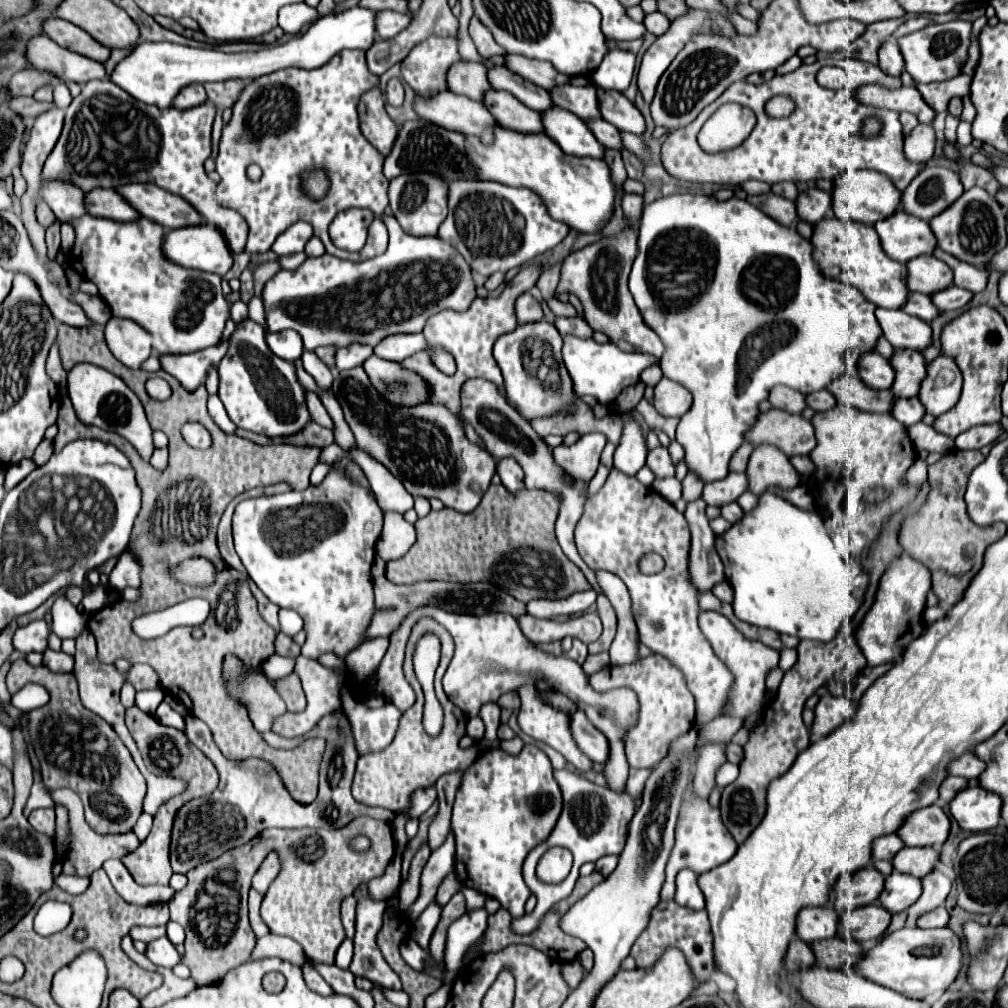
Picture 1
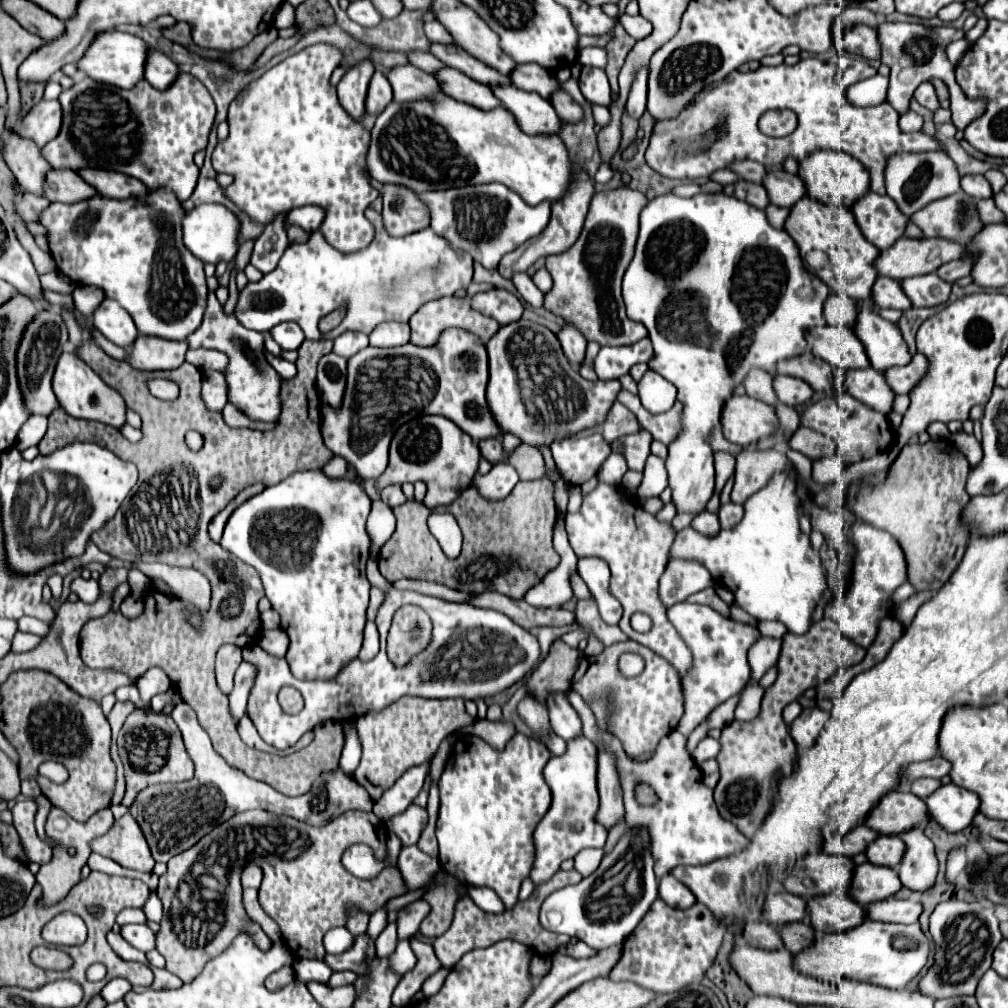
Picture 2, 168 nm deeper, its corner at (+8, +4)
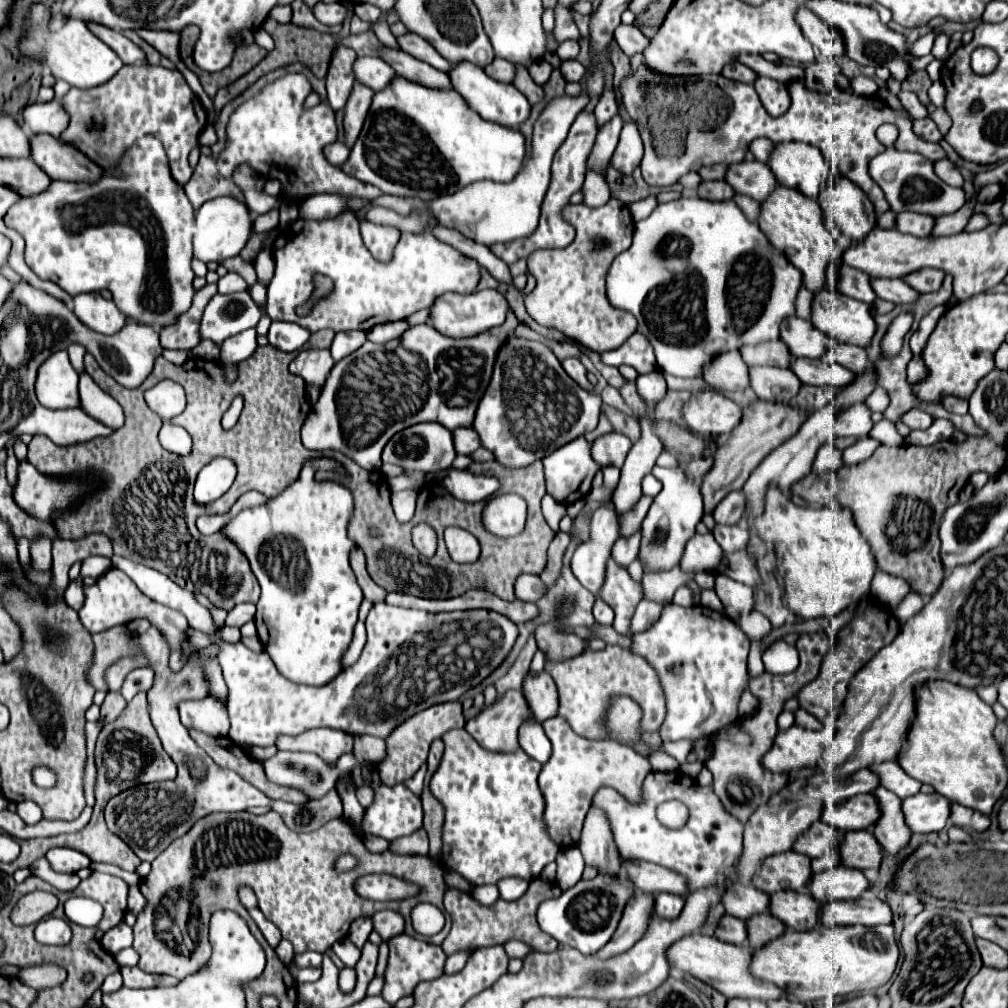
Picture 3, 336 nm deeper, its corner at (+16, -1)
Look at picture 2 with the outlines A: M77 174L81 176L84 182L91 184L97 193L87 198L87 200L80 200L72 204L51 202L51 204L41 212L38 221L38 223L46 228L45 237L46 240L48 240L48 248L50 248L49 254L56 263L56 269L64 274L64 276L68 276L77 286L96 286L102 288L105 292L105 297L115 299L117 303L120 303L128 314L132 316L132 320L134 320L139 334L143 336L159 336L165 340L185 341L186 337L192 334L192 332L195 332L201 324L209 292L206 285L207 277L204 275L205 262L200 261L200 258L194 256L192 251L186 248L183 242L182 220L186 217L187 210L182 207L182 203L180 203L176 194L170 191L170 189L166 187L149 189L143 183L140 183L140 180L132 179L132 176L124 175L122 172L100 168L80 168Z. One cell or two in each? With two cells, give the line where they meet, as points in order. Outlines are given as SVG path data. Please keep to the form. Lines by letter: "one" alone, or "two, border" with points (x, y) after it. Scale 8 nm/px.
A: two, border (148, 188), (142, 195), (138, 194), (123, 199), (97, 193)

